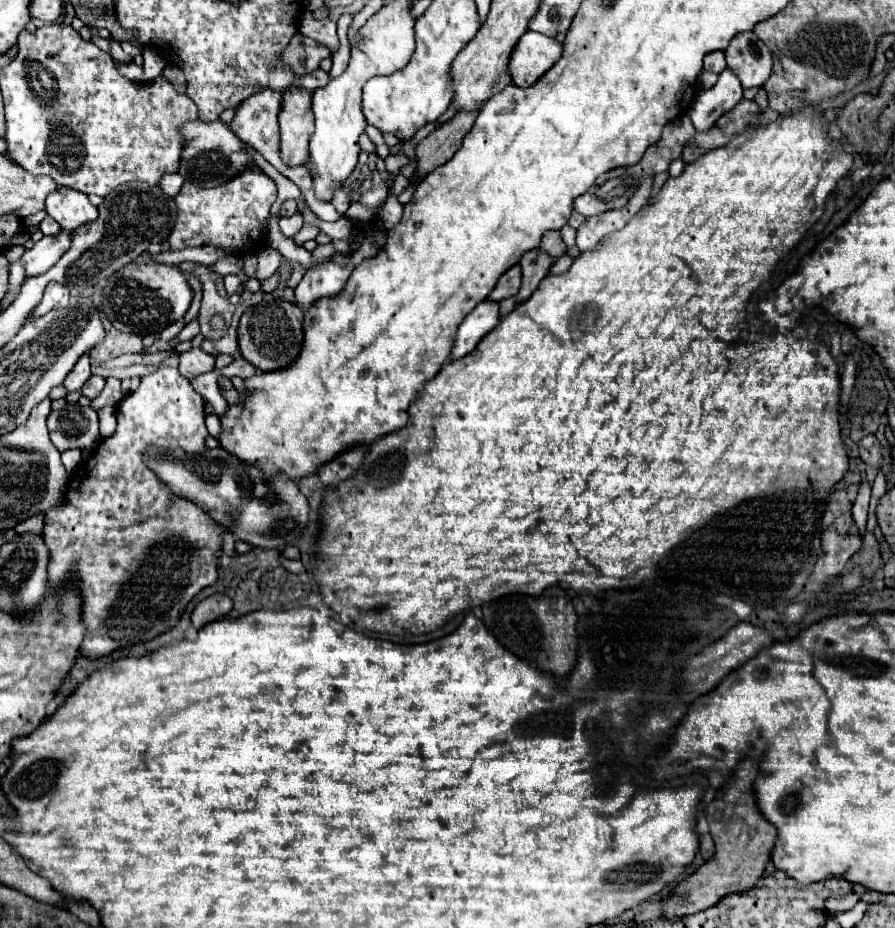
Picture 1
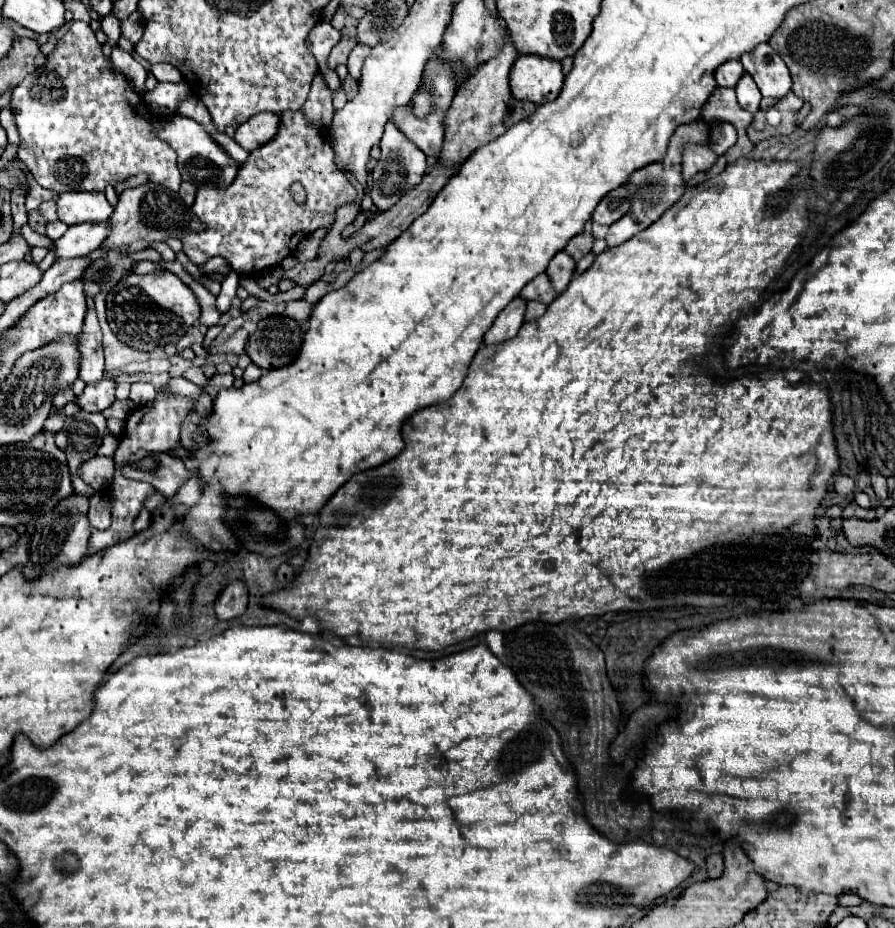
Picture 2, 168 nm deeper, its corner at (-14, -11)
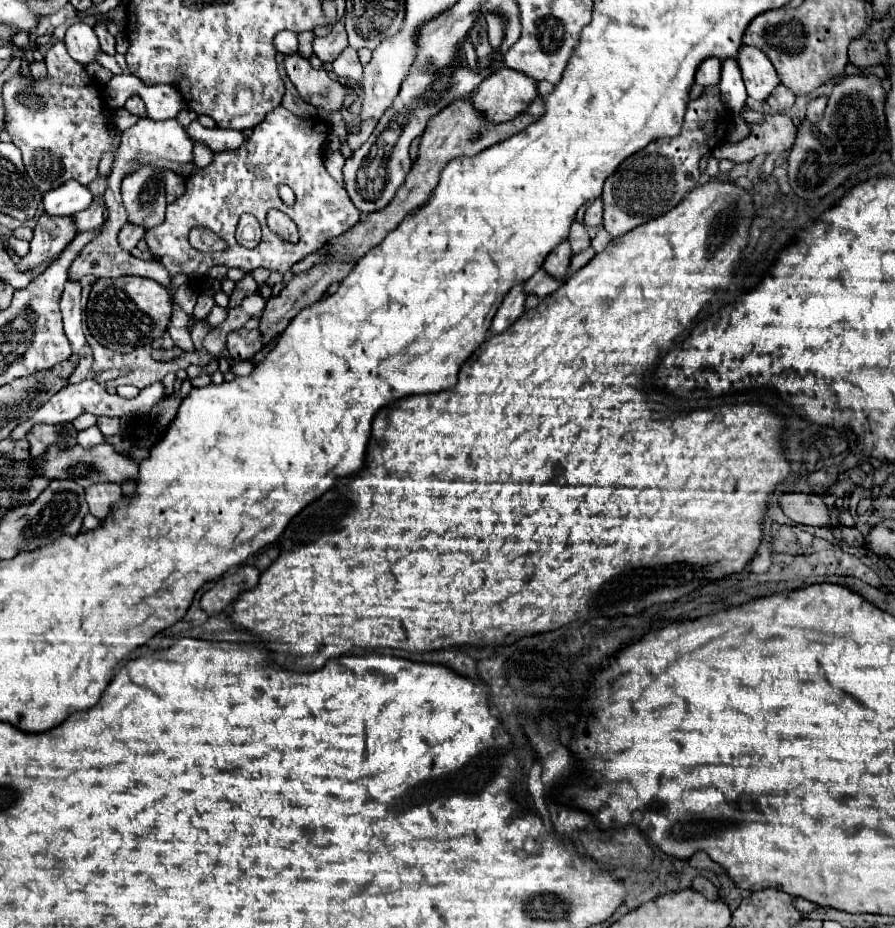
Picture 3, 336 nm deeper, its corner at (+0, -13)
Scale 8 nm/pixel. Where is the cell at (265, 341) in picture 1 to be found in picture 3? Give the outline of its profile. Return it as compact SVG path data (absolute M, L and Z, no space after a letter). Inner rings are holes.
M238 329L238 331L232 331L228 335L228 343L226 343L232 359L236 361L248 361L248 359L254 359L262 347L264 347L264 339L262 339L262 333L260 329Z

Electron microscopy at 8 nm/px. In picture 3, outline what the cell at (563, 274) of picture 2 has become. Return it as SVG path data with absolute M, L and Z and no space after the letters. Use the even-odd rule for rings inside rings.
M564 241L554 251L550 251L550 255L546 257L542 269L548 275L552 275L554 279L564 279L566 277L566 271L568 271L568 265L570 265L570 257L572 257L570 245Z

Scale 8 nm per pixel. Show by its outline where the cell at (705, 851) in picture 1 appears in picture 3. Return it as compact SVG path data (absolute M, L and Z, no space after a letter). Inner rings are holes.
M694 877L694 881L692 881L692 887L696 889L696 891L700 891L702 895L706 895L708 899L716 899L718 897L718 891L716 891L716 887L706 879L706 877Z

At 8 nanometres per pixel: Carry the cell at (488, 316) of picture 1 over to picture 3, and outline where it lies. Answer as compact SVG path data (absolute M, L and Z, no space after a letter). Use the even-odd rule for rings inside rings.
M516 285L506 299L502 301L502 305L498 307L494 319L492 319L492 327L490 327L490 335L500 335L502 331L506 331L510 325L514 325L514 321L522 315L524 311L524 299L526 293L522 289L522 285Z

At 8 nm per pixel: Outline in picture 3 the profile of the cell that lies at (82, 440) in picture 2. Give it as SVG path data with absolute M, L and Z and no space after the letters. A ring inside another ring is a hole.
M60 423L60 425L34 425L28 433L28 441L30 441L30 455L34 459L46 455L46 449L52 445L58 447L74 447L78 445L76 441L78 431L74 429L72 423Z

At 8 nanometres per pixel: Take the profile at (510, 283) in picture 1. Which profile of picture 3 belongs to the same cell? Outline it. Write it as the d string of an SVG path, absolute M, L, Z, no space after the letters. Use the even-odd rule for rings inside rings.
M542 269L536 271L526 283L524 283L524 289L528 295L536 295L538 299L544 299L548 297L552 291L556 291L558 287L562 285L562 281L556 281L554 277L550 277L548 273L544 273Z

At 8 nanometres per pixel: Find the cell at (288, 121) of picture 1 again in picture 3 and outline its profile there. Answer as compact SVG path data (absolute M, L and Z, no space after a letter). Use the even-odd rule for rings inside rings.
M298 53L288 55L284 59L284 67L286 67L288 79L294 83L300 97L329 114L340 110L346 95L352 93L350 87L344 87L342 83L330 79L328 71L312 69L308 59L304 59Z

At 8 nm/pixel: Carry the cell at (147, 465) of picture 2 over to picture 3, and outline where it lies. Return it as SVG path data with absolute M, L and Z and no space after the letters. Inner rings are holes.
M108 443L96 445L92 449L84 449L80 445L68 447L68 449L50 447L46 457L38 459L36 467L38 467L38 475L44 473L44 475L54 477L54 479L74 479L82 487L90 487L94 483L118 483L118 485L122 485L124 481L130 481L130 479L136 481L138 479L138 463L132 457L118 453Z

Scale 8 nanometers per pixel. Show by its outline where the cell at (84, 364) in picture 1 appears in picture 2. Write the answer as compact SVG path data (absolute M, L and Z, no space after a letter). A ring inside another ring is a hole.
M86 311L80 333L80 377L92 385L104 377L104 353L102 333L96 319L96 311Z

